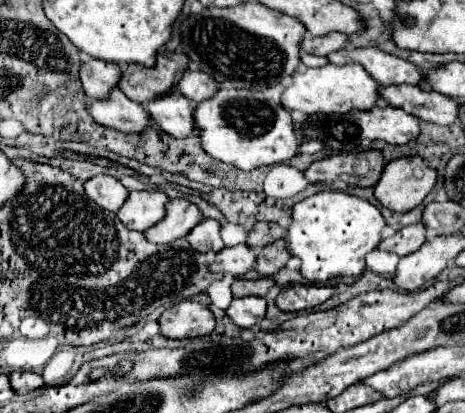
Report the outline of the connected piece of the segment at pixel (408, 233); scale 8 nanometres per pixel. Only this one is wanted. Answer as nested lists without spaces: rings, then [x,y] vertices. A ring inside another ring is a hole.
[[[415,223],[415,225],[403,227],[393,237],[383,239],[379,249],[391,251],[391,253],[397,253],[397,255],[409,255],[409,253],[417,251],[423,243],[425,243],[425,225]]]

